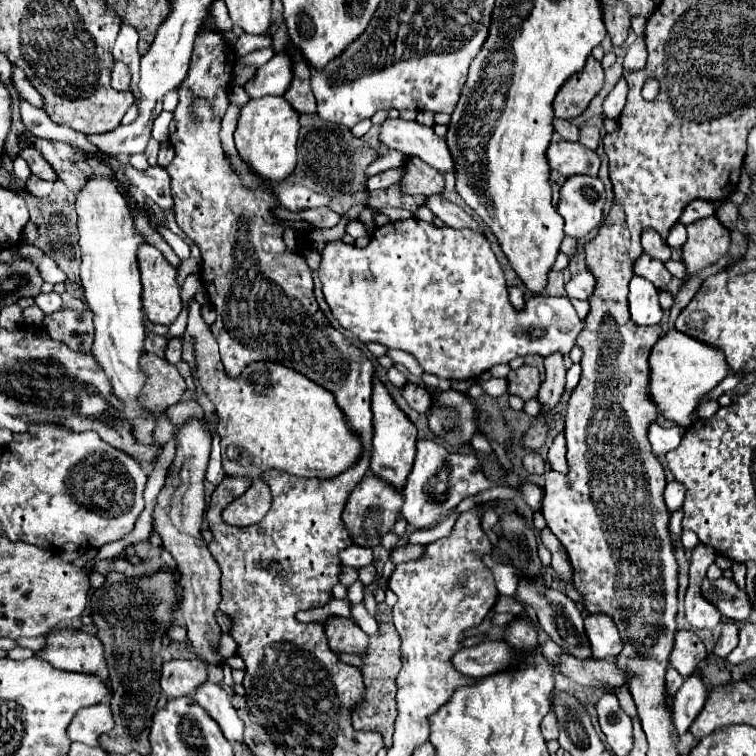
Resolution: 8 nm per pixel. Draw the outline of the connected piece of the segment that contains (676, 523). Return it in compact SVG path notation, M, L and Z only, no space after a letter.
M683 509L673 511L673 515L671 515L671 523L669 523L669 531L671 531L673 545L677 545L677 537L679 537L681 531L683 531L683 527L681 527L681 519L683 519Z

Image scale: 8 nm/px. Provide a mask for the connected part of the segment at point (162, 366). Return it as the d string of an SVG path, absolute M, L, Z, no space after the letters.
M145 353L141 357L141 367L149 375L149 381L141 393L141 403L151 413L163 415L171 405L181 401L185 393L185 379L179 375L175 365L169 365L155 353Z

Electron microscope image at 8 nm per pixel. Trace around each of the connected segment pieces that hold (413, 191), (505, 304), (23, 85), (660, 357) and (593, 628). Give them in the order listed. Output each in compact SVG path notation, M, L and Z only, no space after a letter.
M409 157L405 177L401 179L401 193L405 195L437 195L441 193L445 181L441 173L417 157Z
M407 219L407 221L395 221L395 223L387 223L385 227L377 227L375 233L371 235L371 241L367 247L359 249L355 245L345 245L343 241L331 241L325 245L325 249L321 251L321 265L319 265L319 279L323 283L323 295L325 301L333 313L333 317L339 321L339 325L347 331L351 331L359 341L363 343L381 343L387 349L401 349L411 353L417 363L421 365L421 369L425 373L433 373L441 379L477 379L481 373L489 371L493 365L499 363L509 363L515 357L525 357L525 355L551 355L555 351L567 355L571 351L571 347L575 345L577 335L583 329L583 321L577 317L569 297L543 297L543 295L533 295L531 299L525 301L523 309L515 309L509 301L509 293L507 293L507 283L505 283L505 275L503 269L495 257L495 253L491 251L489 241L471 231L471 229L453 229L453 227L435 227L433 223L425 223L419 219Z
M13 67L13 85L15 85L17 93L23 99L27 99L33 107L43 109L43 105L45 105L43 103L43 97L37 93L37 89L33 89L33 85L29 83L29 79L25 79L25 73L21 69L17 69L17 67Z
M669 331L651 351L651 399L657 403L657 409L677 425L689 427L691 413L699 405L699 401L715 389L727 375L727 359L719 347L701 343L681 331Z
M593 613L585 619L585 631L593 649L593 657L617 657L623 649L619 631L613 619L605 613Z

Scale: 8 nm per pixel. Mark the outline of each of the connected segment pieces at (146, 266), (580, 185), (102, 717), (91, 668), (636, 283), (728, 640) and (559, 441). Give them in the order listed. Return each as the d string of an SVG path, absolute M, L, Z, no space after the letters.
M143 243L137 251L139 271L141 271L141 283L143 283L143 309L149 321L157 325L171 325L179 311L181 311L181 297L179 297L179 285L177 285L177 271L173 265L157 251L153 245Z
M573 175L561 187L561 199L557 203L559 215L565 219L565 235L581 239L589 231L593 231L603 221L603 203L605 203L605 189L601 179L587 177L587 175Z
M99 703L99 705L91 705L91 707L77 711L77 715L73 717L73 721L67 729L67 735L69 735L71 743L79 741L79 743L97 747L99 737L111 729L113 729L111 709L109 709L109 705Z
M73 629L47 635L47 647L43 655L45 661L61 671L97 675L103 683L109 681L103 643L95 635Z
M635 275L629 283L629 311L637 325L657 325L663 317L659 289L647 279Z
M723 621L723 629L721 629L721 637L717 639L715 647L713 647L713 655L719 659L725 659L735 647L737 647L737 621Z
M559 433L559 435L553 439L553 443L551 443L551 447L549 447L549 453L547 453L547 459L549 459L553 471L567 473L565 451L567 451L567 447L565 447L565 433Z

